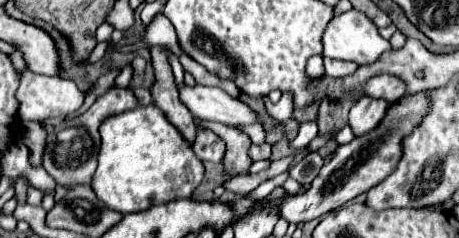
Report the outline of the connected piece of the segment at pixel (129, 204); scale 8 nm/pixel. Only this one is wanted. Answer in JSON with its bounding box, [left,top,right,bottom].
[93,105,203,215]

